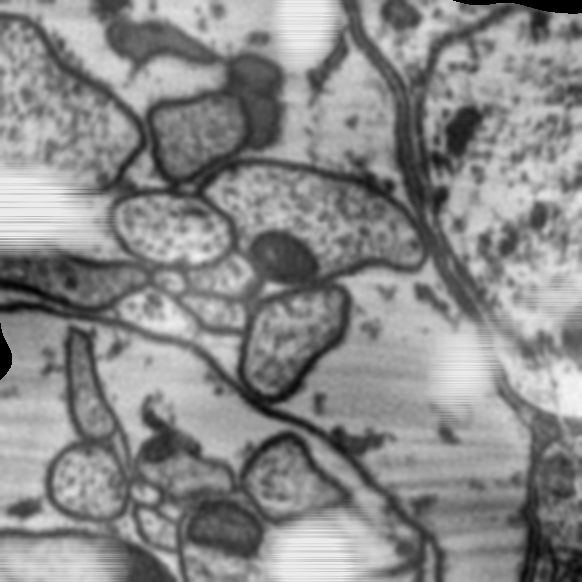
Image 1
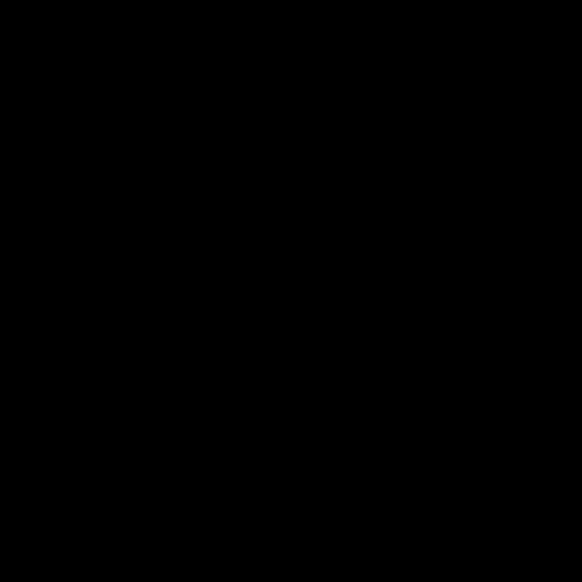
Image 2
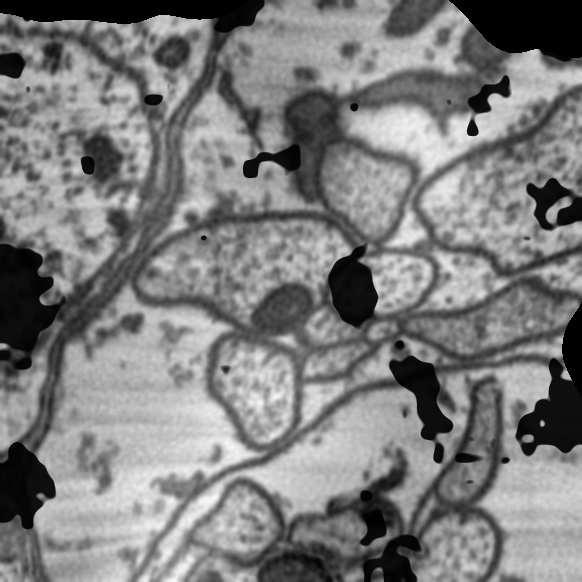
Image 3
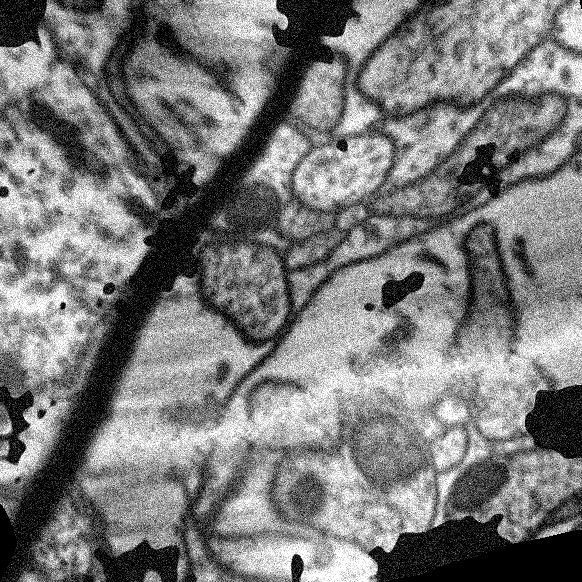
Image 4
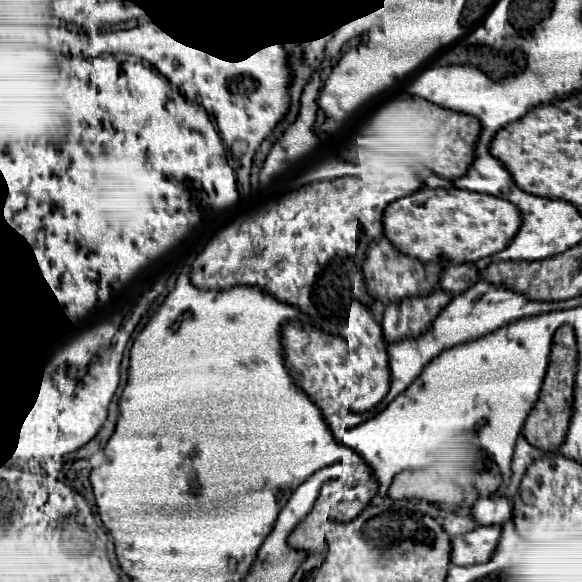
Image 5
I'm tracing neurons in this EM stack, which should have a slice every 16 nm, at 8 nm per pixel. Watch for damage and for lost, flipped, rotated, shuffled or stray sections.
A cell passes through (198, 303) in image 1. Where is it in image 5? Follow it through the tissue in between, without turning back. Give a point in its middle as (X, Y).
(416, 318)

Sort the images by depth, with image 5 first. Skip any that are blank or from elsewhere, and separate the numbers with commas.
5, 1, 3, 4

